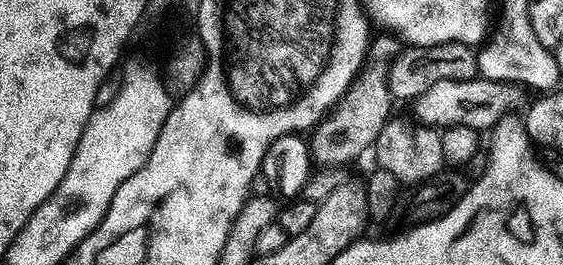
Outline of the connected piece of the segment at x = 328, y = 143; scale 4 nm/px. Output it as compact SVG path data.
M379 33L371 39L365 63L366 69L360 73L355 85L351 87L347 97L338 107L337 113L330 120L324 121L310 135L310 153L316 163L323 166L346 167L347 162L361 157L366 150L368 153L374 147L381 128L385 128L387 119L392 117L393 99L387 77L391 72L391 63L401 53L401 45L399 46L400 39L394 33Z

